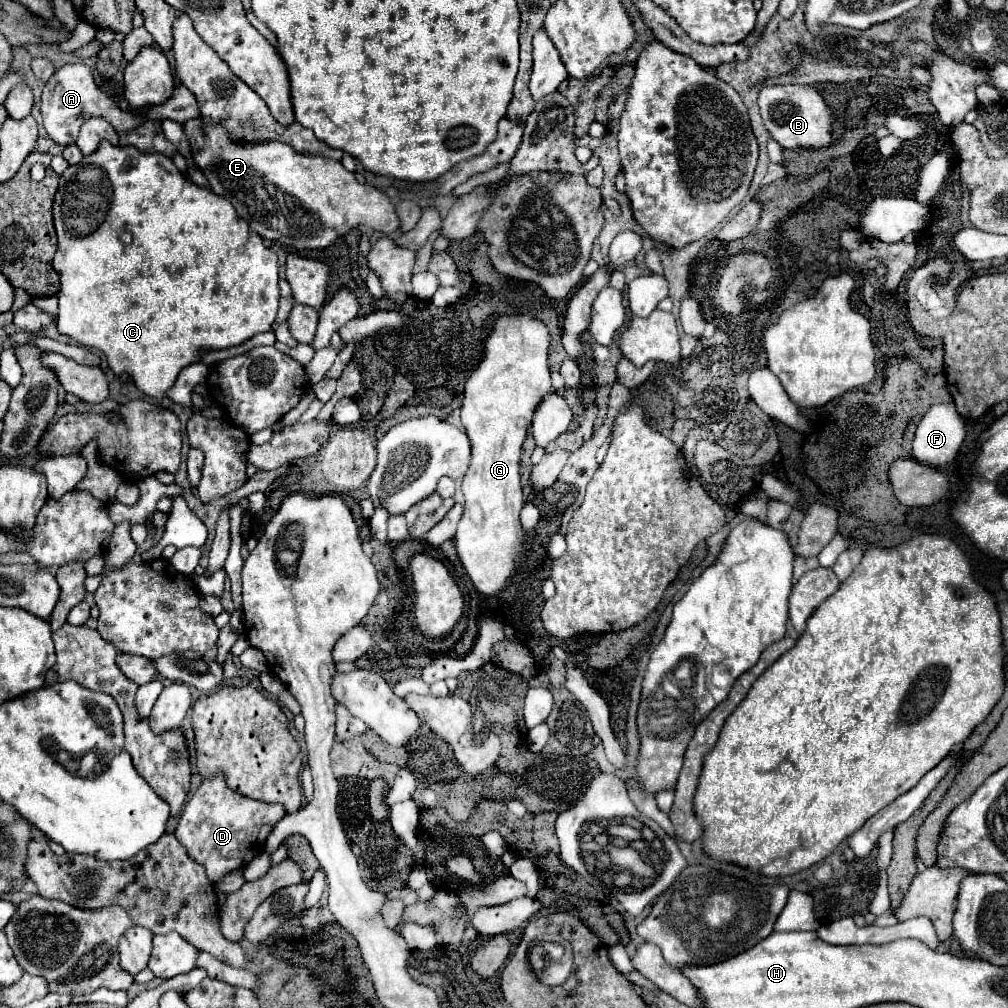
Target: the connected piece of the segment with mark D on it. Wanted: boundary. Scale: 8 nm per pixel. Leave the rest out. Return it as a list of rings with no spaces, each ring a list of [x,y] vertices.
[[[216,775],[214,779],[202,781],[198,791],[190,797],[174,835],[186,847],[188,855],[196,863],[204,865],[210,883],[216,883],[226,873],[248,865],[250,859],[258,855],[260,849],[264,849],[268,833],[284,815],[286,809],[282,805],[252,801],[232,791],[224,777]]]

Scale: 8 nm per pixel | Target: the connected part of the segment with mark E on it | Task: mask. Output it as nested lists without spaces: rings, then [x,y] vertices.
[[[190,119],[184,125],[184,133],[192,145],[192,157],[198,169],[208,177],[210,187],[220,197],[230,199],[238,215],[268,241],[280,243],[292,249],[326,249],[344,237],[350,229],[366,225],[380,233],[394,233],[400,227],[396,207],[392,199],[368,183],[358,183],[354,173],[346,171],[340,161],[328,157],[308,157],[296,153],[290,145],[270,141],[262,145],[240,145],[228,141],[228,135],[220,125],[202,125],[198,119]]]

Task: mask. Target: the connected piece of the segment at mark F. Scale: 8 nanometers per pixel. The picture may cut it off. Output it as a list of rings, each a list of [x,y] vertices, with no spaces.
[[[954,401],[932,405],[916,427],[912,459],[928,467],[946,465],[954,461],[964,437],[964,419],[956,411]]]

